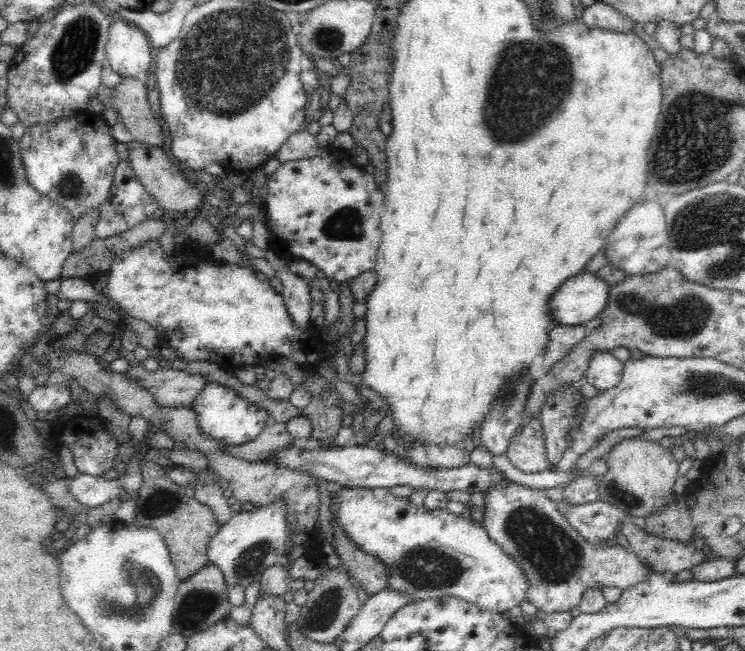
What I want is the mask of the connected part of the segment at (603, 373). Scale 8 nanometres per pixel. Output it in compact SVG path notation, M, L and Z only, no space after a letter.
M596 349L589 356L584 378L602 392L618 386L623 375L623 368L624 363L612 351Z

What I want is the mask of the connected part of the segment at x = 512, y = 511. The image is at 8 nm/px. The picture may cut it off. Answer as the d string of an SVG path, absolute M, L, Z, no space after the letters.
M512 482L508 486L490 486L483 492L484 518L481 526L488 536L516 563L526 582L526 602L536 606L544 614L569 612L581 604L587 591L617 588L621 591L634 589L650 578L652 571L630 546L624 547L614 537L594 543L578 533L556 507L545 490L530 489Z

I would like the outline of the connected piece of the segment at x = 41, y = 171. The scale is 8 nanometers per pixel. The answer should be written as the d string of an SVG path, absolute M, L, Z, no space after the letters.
M85 112L56 125L38 125L25 130L19 140L26 178L41 194L65 206L77 221L106 202L117 167L116 142L111 127L99 114Z

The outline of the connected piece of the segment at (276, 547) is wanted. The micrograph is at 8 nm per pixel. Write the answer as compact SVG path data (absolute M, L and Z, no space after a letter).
M279 498L270 505L264 509L234 513L233 518L211 538L207 546L207 562L222 573L226 587L247 589L254 584L260 585L265 570L279 564L278 561L286 555L286 511Z

